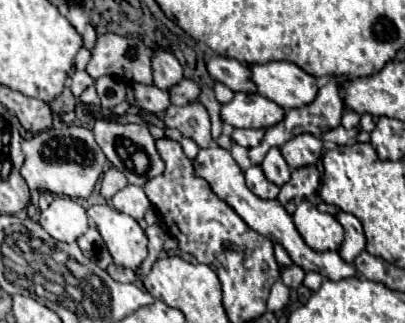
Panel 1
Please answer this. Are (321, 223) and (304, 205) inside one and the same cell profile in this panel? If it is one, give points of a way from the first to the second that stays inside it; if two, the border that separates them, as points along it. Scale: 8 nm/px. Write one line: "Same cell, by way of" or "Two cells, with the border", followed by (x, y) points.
Same cell, by way of (319, 218), (308, 217)

